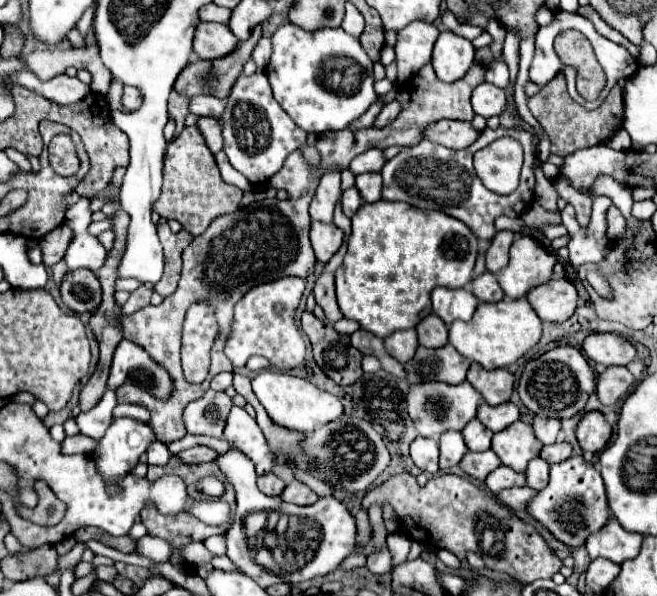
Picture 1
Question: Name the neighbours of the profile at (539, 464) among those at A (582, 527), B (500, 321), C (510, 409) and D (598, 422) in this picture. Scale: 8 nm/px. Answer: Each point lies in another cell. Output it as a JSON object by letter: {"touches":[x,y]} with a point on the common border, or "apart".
{"A":{"touches":[548,480]},"B":"apart","C":"apart","D":"apart"}

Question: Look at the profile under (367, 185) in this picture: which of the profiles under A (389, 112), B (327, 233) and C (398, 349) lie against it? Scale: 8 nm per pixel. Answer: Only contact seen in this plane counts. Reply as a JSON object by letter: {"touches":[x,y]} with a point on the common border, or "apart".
{"A":"apart","B":"apart","C":"apart"}

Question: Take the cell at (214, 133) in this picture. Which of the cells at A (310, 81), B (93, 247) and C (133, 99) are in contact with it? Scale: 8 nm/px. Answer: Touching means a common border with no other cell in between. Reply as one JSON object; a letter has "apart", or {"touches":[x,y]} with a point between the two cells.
{"A":"apart","B":"apart","C":"apart"}

